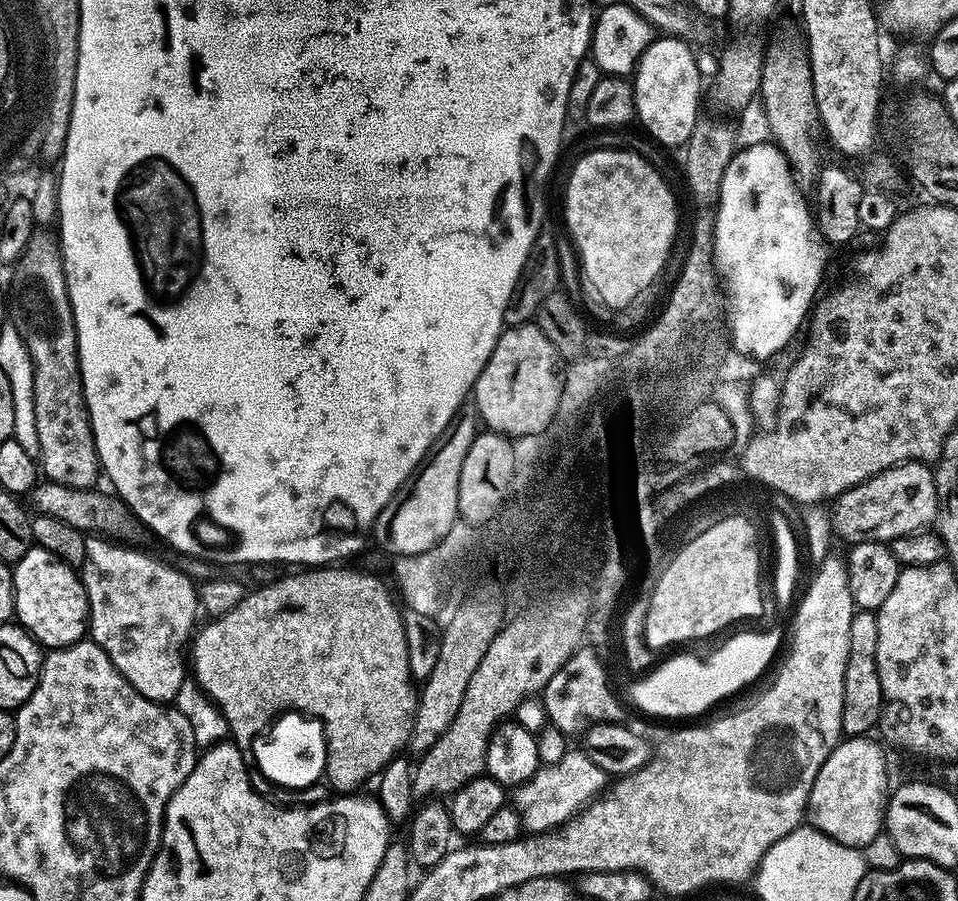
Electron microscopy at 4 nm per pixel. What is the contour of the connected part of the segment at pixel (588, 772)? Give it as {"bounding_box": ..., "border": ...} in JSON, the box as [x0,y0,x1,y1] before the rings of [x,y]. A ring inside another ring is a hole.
{"bounding_box":[515,750,606,834],"border":[[[570,750],[557,764],[545,764],[524,784],[515,789],[516,812],[524,823],[524,832],[539,834],[553,828],[559,828],[572,819],[585,804],[589,803],[597,794],[606,788],[606,773],[583,750]]]}

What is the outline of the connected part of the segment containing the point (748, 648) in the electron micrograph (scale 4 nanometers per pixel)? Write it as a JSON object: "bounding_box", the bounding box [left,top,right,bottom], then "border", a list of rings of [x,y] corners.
{"bounding_box":[629,626,782,716],"border":[[[774,626],[764,632],[757,630],[735,635],[733,641],[720,650],[710,664],[704,664],[695,653],[669,655],[652,668],[648,675],[630,686],[629,701],[654,716],[696,716],[756,681],[773,660],[781,642],[782,632]]]}

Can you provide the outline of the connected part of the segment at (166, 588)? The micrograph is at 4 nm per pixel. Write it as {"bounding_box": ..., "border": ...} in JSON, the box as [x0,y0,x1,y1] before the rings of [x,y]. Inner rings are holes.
{"bounding_box":[82,534,198,705],"border":[[[95,534],[86,539],[88,559],[82,565],[82,579],[84,589],[88,592],[90,638],[108,655],[110,662],[114,662],[116,669],[130,681],[134,690],[138,690],[138,694],[148,700],[155,700],[158,704],[167,705],[175,701],[186,678],[186,645],[197,627],[198,588],[179,567],[172,565],[171,568],[170,565],[163,564],[144,552],[135,552],[132,548],[135,547]]]}

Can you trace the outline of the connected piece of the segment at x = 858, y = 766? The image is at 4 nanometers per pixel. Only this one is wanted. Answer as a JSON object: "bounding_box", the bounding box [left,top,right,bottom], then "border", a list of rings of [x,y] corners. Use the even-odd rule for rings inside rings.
{"bounding_box":[806,736,888,849],"border":[[[868,736],[841,739],[836,749],[822,762],[818,778],[810,790],[806,820],[822,834],[842,842],[842,846],[863,849],[881,835],[888,806],[888,760]]]}

